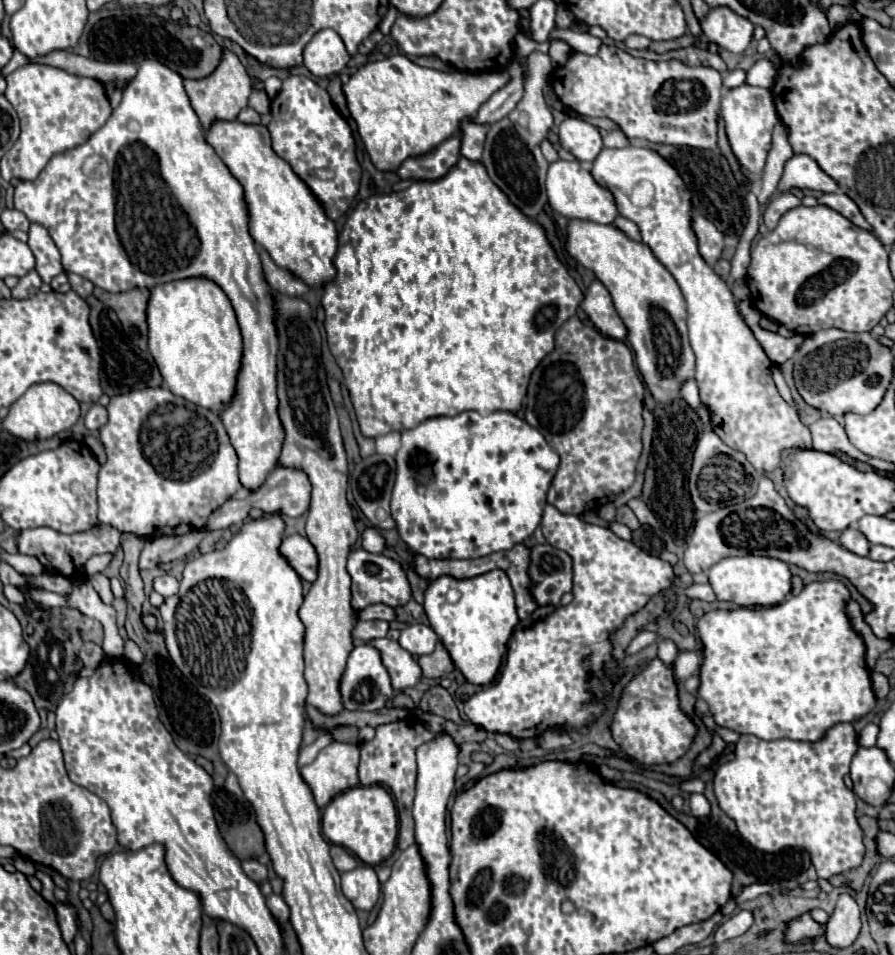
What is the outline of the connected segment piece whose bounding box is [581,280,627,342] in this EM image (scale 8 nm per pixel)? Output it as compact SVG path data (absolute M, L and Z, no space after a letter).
M595 280L589 286L589 290L585 292L585 298L581 302L581 308L587 312L587 316L595 324L595 328L599 332L603 332L605 336L621 340L621 342L627 338L627 328L625 328L623 320L619 318L615 306L611 304L611 296L609 296L607 288L601 282Z

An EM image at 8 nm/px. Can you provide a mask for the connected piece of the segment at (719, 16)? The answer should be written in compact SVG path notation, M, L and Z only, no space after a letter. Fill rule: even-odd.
M713 8L701 22L701 28L709 42L715 42L719 48L735 54L745 52L755 30L753 22L731 12L729 8Z

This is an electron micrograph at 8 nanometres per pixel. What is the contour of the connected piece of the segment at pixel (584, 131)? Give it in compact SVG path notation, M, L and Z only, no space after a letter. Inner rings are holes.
M567 116L559 124L559 144L581 162L593 162L603 148L599 130L577 116Z

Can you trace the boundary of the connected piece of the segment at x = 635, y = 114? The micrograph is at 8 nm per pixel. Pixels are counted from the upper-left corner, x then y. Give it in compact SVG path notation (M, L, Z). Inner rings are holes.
M601 46L597 56L573 52L565 66L553 70L551 86L565 106L569 106L571 110L583 116L597 116L597 118L607 116L609 120L619 124L619 128L627 134L627 138L663 142L673 146L707 148L707 150L717 146L717 112L723 90L721 90L721 74L713 68L707 66L691 68L679 60L647 62L615 46ZM665 82L679 82L679 88L669 88L669 92L661 92Z

